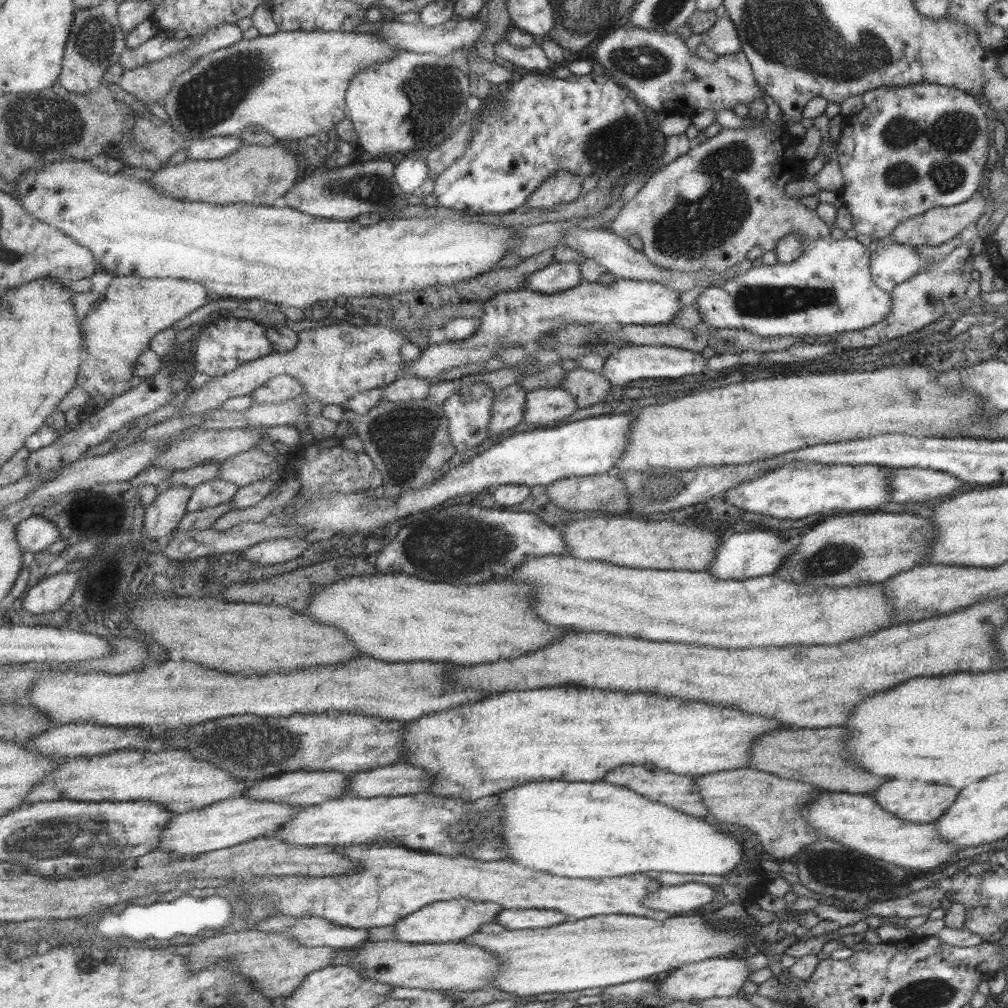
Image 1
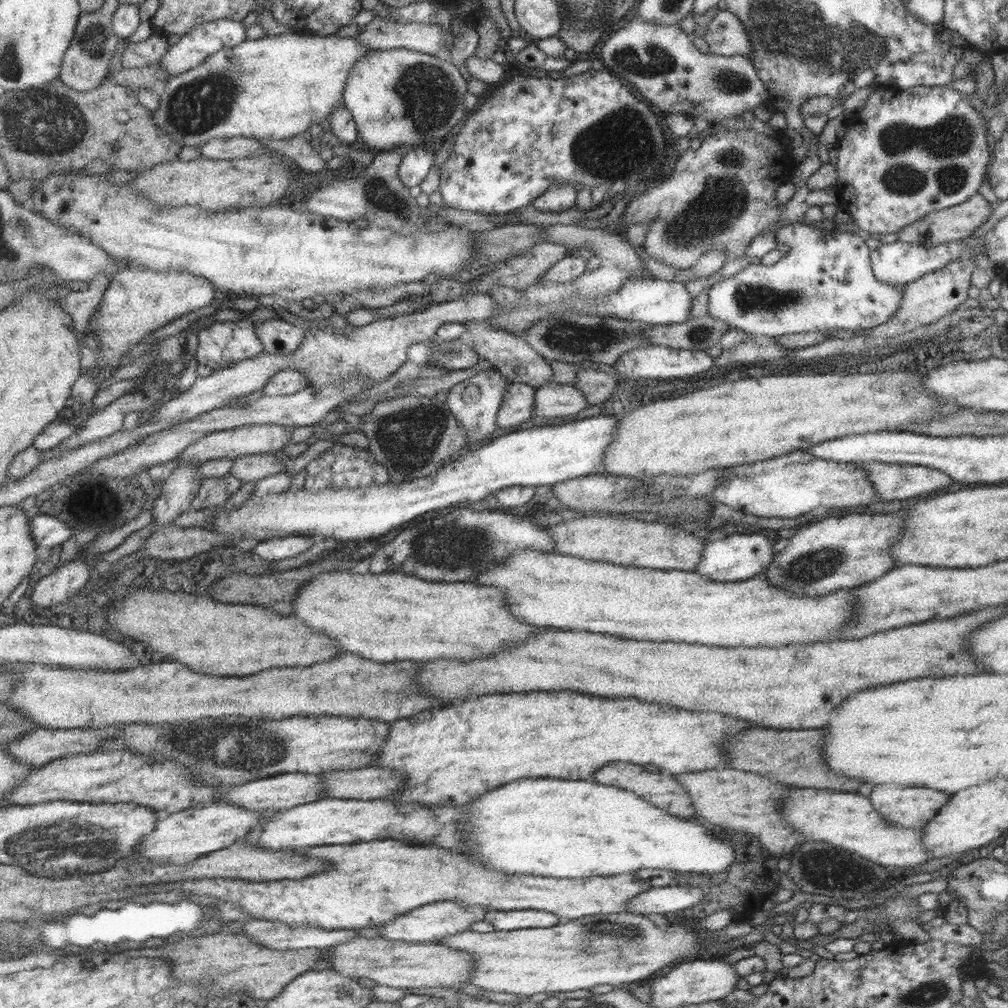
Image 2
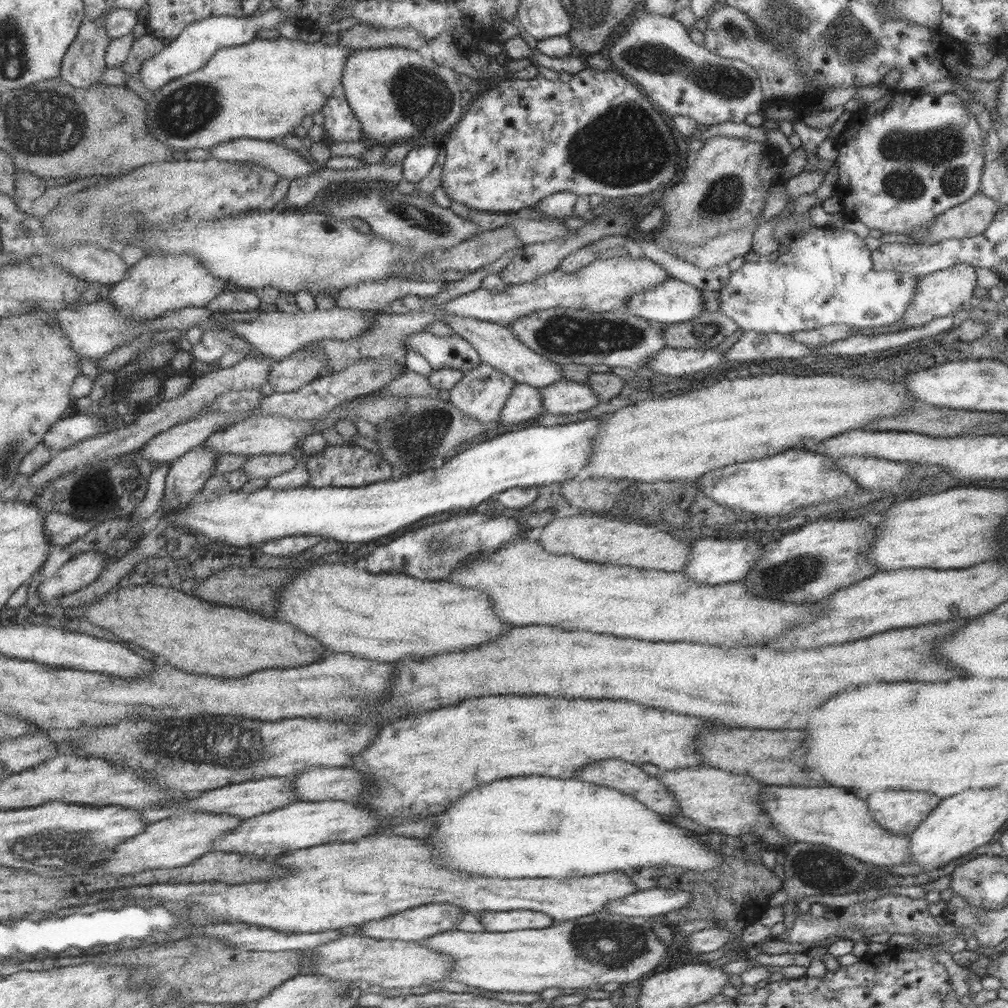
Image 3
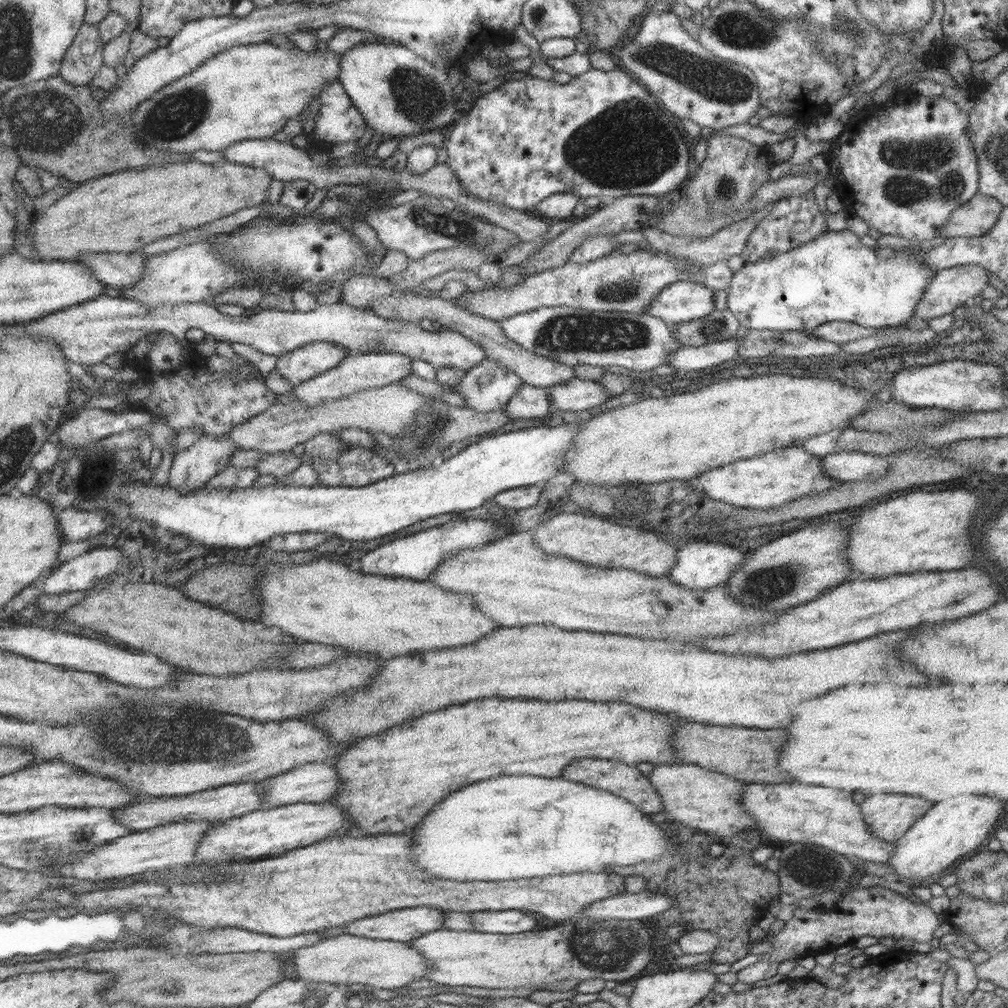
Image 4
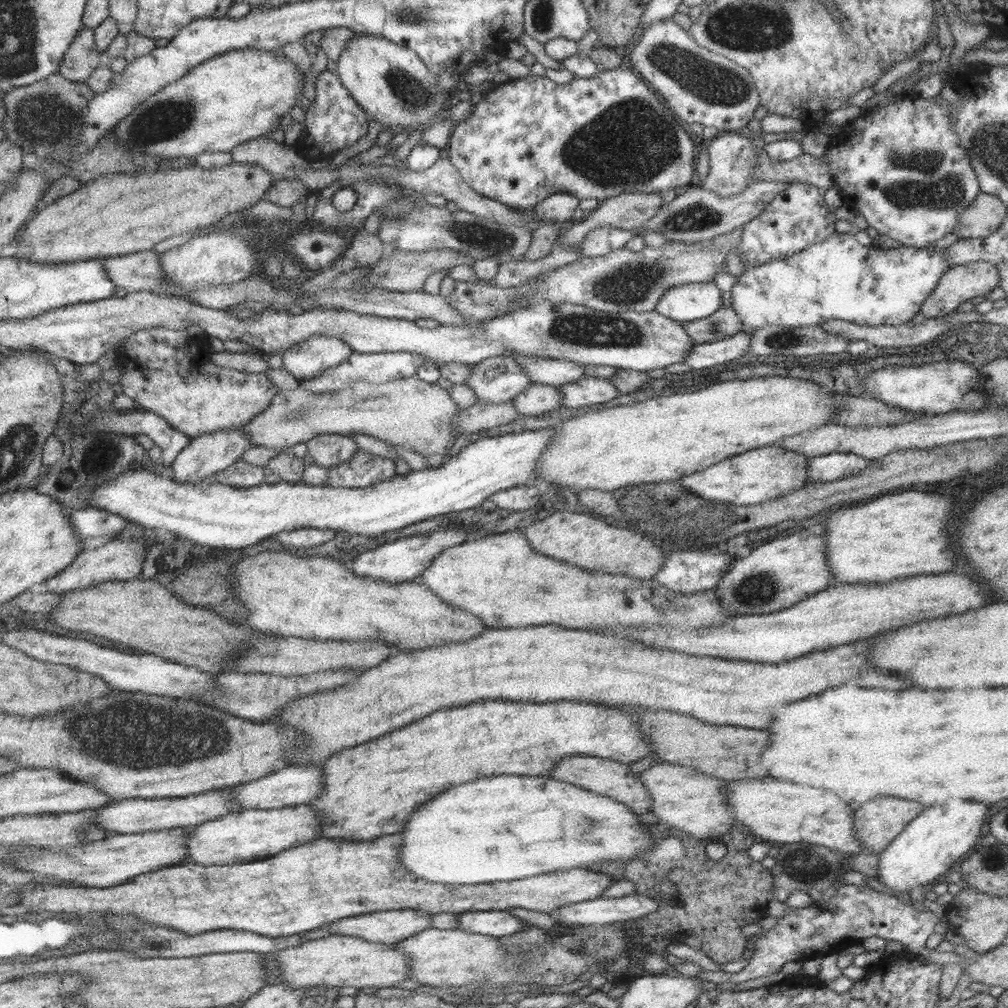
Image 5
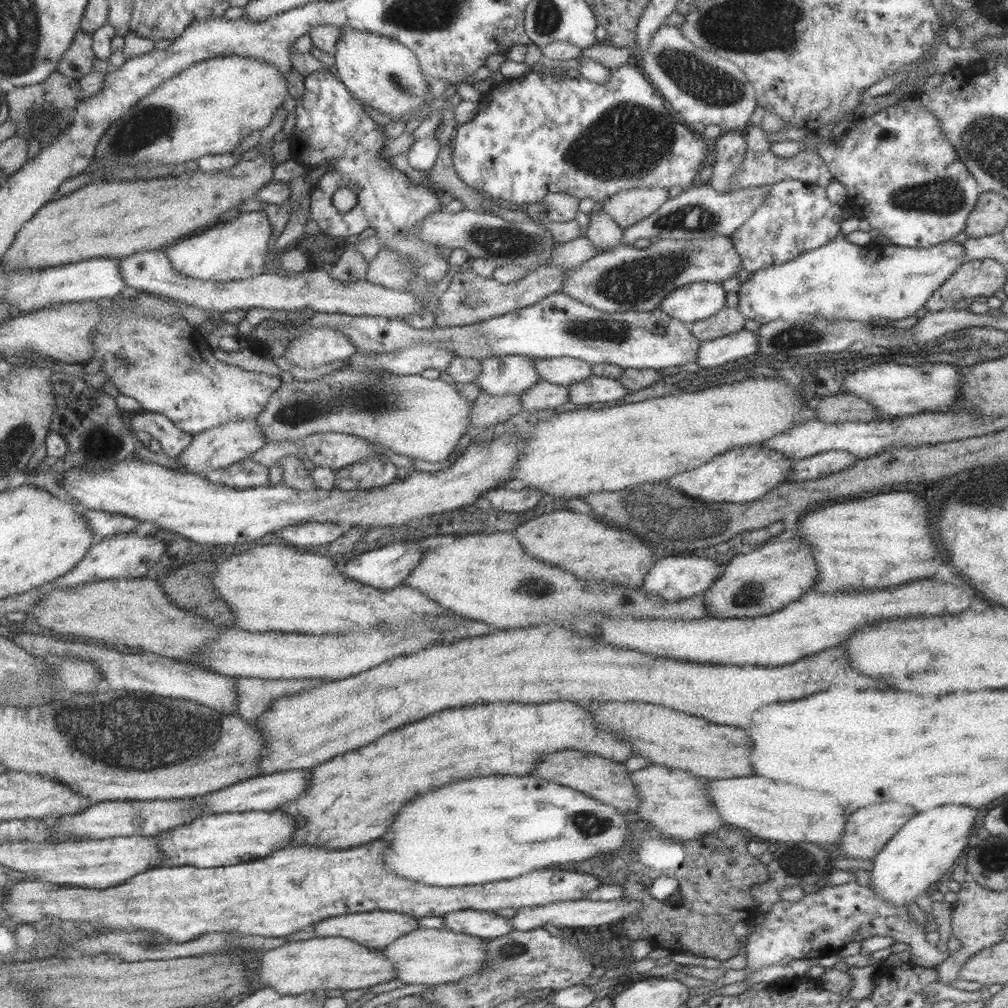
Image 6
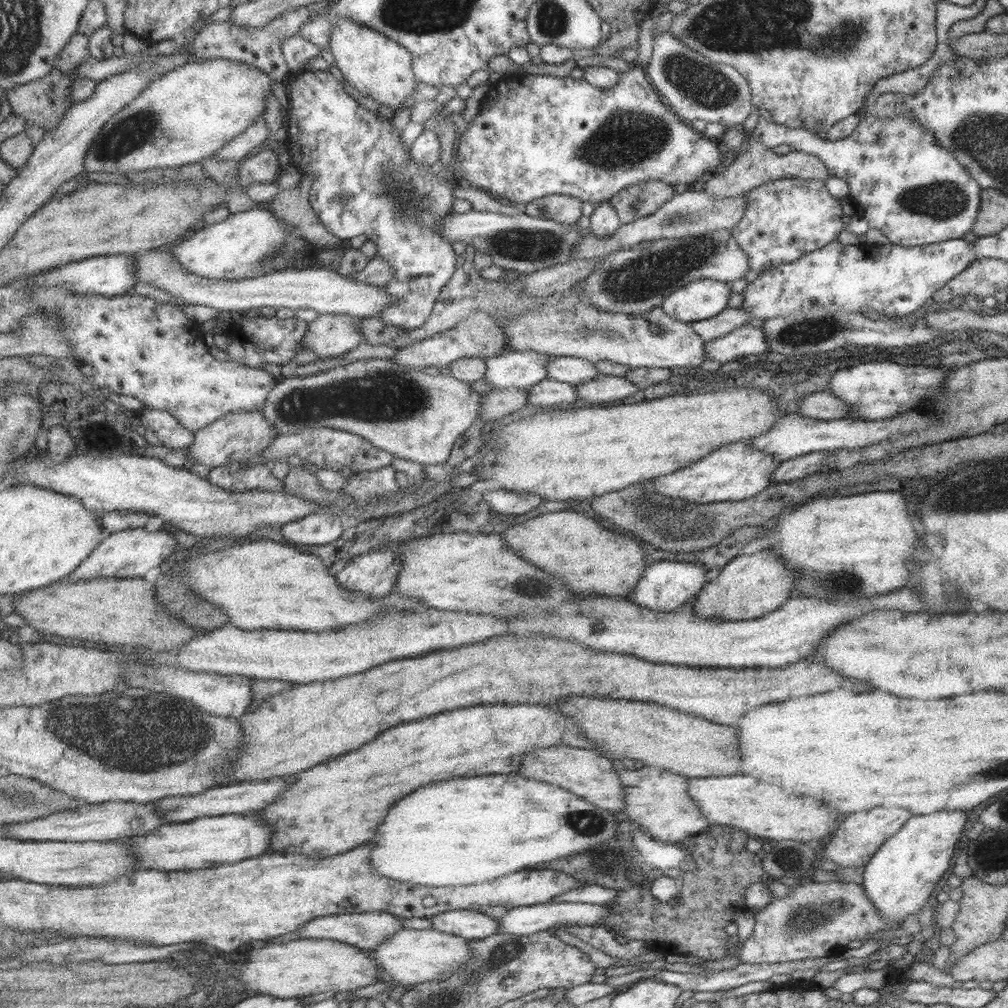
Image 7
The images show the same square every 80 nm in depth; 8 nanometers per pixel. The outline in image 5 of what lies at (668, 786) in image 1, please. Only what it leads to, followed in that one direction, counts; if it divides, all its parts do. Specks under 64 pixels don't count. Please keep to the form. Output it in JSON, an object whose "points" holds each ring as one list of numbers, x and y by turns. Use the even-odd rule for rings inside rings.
{"points":[[573,754,559,760,547,775,562,783,574,784,586,791,614,798,635,814,649,812,652,805,649,791,640,782,639,774,633,773,628,765,611,759]]}

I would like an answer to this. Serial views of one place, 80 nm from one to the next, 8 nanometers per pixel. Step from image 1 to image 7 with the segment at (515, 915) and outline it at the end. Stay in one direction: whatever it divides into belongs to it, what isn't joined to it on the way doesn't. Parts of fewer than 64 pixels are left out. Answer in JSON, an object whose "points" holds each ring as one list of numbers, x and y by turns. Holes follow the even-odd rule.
{"points":[[472,909,441,912,440,915,436,915,429,920,433,922,430,927,433,928,433,930,448,933,451,936,461,936,461,938,465,938,465,940,469,941,482,940,487,936,492,936,499,933,499,930,497,930,497,920,489,918,489,916]]}

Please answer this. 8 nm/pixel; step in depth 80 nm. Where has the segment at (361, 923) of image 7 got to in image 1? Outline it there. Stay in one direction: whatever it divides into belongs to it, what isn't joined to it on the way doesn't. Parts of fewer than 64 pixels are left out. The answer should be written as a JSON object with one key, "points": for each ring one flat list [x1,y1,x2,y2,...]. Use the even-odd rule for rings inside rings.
{"points":[[471,899,440,900,436,903,429,903,427,906,421,907,419,911,412,912,412,915,405,916,395,926,395,938,400,942,412,944,461,943,465,937,477,933,482,924,493,922,495,915,501,909,498,904]]}

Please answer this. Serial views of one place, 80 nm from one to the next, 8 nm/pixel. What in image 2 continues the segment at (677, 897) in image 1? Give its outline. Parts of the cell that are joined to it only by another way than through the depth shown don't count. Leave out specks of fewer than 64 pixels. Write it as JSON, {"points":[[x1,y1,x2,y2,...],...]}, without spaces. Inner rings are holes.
{"points":[[663,886,663,888,651,888,645,892,636,894,626,902,628,912,641,912,645,916,649,912,653,914,671,914,685,910,689,906,695,906,703,900,703,890,695,886]]}

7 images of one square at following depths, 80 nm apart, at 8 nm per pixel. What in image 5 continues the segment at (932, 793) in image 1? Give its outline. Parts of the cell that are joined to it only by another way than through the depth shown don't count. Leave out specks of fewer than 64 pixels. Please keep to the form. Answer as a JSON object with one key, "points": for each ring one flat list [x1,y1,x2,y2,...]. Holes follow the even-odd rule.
{"points":[[879,796,865,802,853,816,854,835,867,854,879,854,925,806,913,800]]}

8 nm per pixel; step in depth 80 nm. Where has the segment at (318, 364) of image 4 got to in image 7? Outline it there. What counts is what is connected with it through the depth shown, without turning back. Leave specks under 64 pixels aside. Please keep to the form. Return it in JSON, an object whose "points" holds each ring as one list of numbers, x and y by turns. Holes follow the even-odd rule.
{"points":[[323,314,310,323,304,336,303,348,310,348,316,353,316,359,343,357,361,342,365,343,360,332,362,318,347,314]]}

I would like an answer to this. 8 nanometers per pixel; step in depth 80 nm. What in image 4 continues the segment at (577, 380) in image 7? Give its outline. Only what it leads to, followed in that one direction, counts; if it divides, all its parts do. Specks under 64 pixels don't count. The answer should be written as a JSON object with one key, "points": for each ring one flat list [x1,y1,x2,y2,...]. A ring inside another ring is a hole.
{"points":[[396,291,391,296,378,298,370,308,379,316,389,319,399,319,418,322,425,318,438,322,443,328,456,330,472,342,476,342,484,352,484,358,492,360,504,367,505,370,518,376,523,383,537,388,547,388,574,378,572,366,561,364,556,360,533,354,504,335,500,324,475,314,471,314,455,305,455,301,440,297,421,296,417,292]]}

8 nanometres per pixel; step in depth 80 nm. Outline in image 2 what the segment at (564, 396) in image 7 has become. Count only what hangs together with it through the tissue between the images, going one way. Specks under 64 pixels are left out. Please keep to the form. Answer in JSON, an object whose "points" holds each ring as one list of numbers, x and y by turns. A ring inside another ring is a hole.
{"points":[[525,383,506,384,501,406,496,412,496,428,509,428,525,422,533,410,534,387]]}

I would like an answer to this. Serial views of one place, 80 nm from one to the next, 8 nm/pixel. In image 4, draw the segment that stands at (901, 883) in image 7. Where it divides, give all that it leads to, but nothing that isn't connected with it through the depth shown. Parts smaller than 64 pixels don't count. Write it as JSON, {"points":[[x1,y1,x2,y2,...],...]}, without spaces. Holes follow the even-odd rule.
{"points":[[963,794,932,804,933,806,896,840,894,852,890,854,889,862,886,862,895,870,893,880,897,882,900,882,900,878,907,878,918,884,924,878,949,867,960,856,973,852,996,827,1005,808,1003,800,979,794]]}

